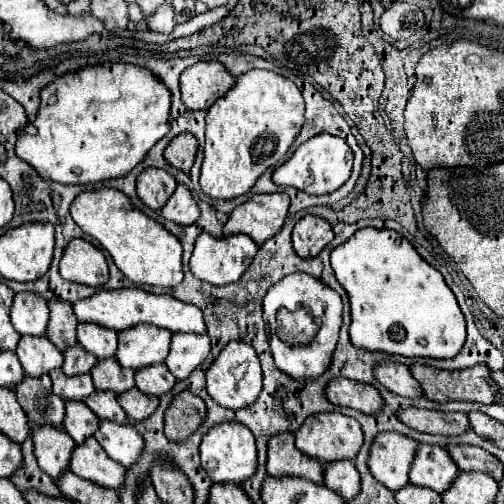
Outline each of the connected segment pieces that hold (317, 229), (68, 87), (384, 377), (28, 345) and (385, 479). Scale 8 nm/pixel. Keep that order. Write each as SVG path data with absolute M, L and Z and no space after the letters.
M303 217L293 229L293 249L301 259L317 257L333 241L333 229L321 217Z
M107 63L107 65L99 65L99 67L87 67L87 69L81 69L77 73L69 73L69 75L63 75L59 77L57 81L53 81L51 85L43 87L41 89L41 109L33 121L35 125L35 133L29 135L25 131L21 131L17 135L17 143L15 143L15 153L19 159L27 161L41 179L47 179L47 181L55 181L55 183L63 183L63 185L93 185L93 183L101 183L101 181L109 181L109 179L119 179L119 177L125 177L135 165L139 165L145 155L149 153L149 149L169 133L169 125L167 125L167 119L169 119L169 105L171 105L171 93L167 87L163 87L161 83L157 83L157 79L153 79L153 73L151 71L145 71L141 67L135 67L135 65L125 65L125 63Z
M381 363L375 367L375 377L383 387L401 397L423 397L419 381L411 375L409 367L401 363Z
M21 337L17 345L17 357L29 377L41 377L47 375L53 369L61 369L63 365L63 353L49 343L47 337Z
M381 433L375 437L369 453L369 469L379 483L391 491L409 485L411 463L417 455L419 443L401 433Z

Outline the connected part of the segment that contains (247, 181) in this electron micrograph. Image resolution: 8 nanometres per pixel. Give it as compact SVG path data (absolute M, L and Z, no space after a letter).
M251 69L235 79L235 85L225 93L225 97L219 97L207 111L207 131L205 131L205 159L201 165L201 191L213 199L235 199L239 195L245 195L257 179L273 165L277 165L295 137L299 135L303 121L305 121L305 101L299 91L299 87L273 71L265 69Z

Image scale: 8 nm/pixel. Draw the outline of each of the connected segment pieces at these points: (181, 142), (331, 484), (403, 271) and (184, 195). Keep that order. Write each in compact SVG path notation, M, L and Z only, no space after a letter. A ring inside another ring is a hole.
M181 133L167 145L165 159L171 167L189 173L189 169L195 163L195 153L197 153L197 139L191 133Z
M329 463L329 467L325 467L325 487L333 489L345 501L357 497L361 491L361 477L355 463Z
M367 227L353 233L343 245L333 249L333 271L351 301L349 335L353 347L410 358L451 359L465 345L465 317L453 291L447 287L443 275L433 269L397 231ZM419 339L425 339L425 345L421 345Z
M179 185L171 199L165 203L165 207L161 209L161 217L177 225L191 225L199 219L199 207L193 201L191 193L183 185Z

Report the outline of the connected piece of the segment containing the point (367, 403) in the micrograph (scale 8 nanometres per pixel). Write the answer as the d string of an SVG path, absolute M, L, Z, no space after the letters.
M333 379L331 385L327 387L327 399L333 405L357 409L365 415L379 413L385 405L381 393L375 387L351 379Z

